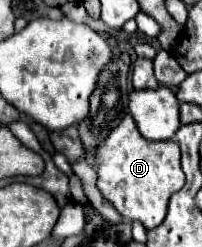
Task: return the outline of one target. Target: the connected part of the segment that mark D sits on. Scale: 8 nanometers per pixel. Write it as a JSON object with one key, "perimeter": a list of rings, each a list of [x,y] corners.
{"perimeter":[[[126,115],[94,155],[94,169],[98,173],[98,189],[118,209],[124,221],[140,221],[146,229],[158,227],[166,217],[168,199],[180,191],[186,177],[180,167],[180,149],[176,141],[146,141],[132,115]]]}

